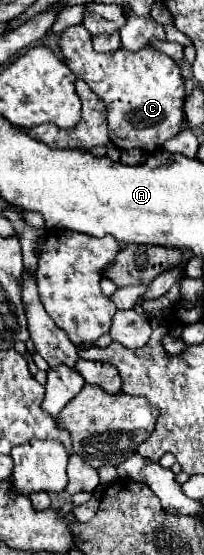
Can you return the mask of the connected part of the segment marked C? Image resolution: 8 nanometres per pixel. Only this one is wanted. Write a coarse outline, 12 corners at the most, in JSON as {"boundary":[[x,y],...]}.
{"boundary":[[58,41],[104,101],[110,141],[154,153],[182,131],[184,79],[146,45],[98,53]]}

